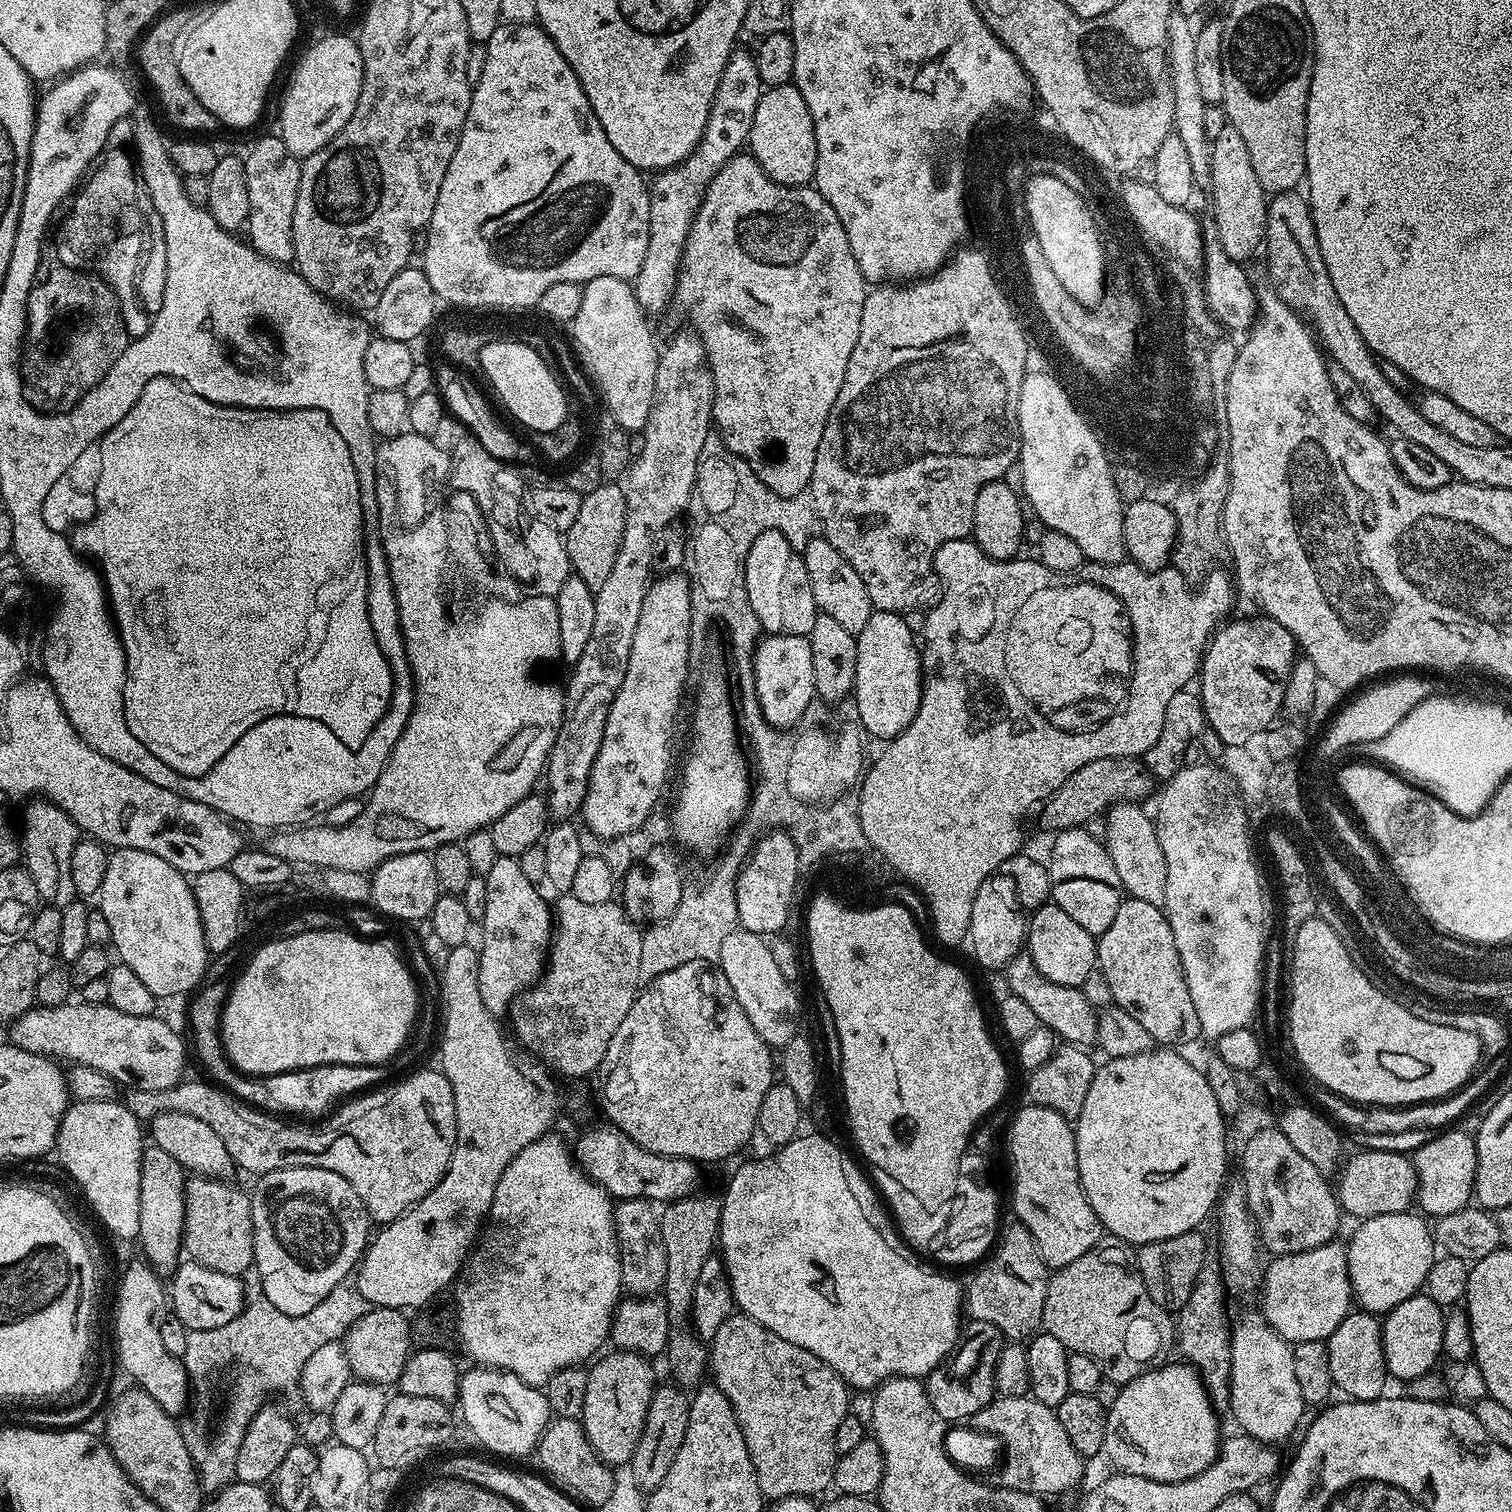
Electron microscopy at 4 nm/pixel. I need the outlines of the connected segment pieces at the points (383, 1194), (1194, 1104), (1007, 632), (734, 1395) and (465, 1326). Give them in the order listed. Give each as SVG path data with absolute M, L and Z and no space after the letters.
M421 1070L397 1084L388 1084L385 1088L377 1087L367 1094L357 1095L315 1122L289 1122L279 1115L252 1107L246 1101L238 1099L233 1092L228 1092L207 1079L188 1079L181 1079L179 1084L166 1090L150 1091L127 1087L122 1094L122 1103L142 1122L150 1122L158 1113L170 1112L199 1118L201 1122L206 1122L206 1126L210 1126L210 1130L214 1130L214 1134L218 1134L218 1138L222 1138L222 1146L226 1146L226 1154L230 1154L233 1165L244 1172L253 1172L253 1177L256 1178L287 1168L330 1170L346 1178L346 1182L354 1186L369 1217L373 1221L380 1220L381 1225L389 1224L391 1220L397 1220L399 1216L406 1214L415 1204L422 1202L422 1198L426 1198L426 1194L430 1194L430 1190L434 1190L438 1182L442 1182L456 1149L456 1111L452 1097L449 1096L452 1087L438 1072Z
M1156 1046L1153 1047L1151 1052L1143 1052L1142 1054L1130 1054L1126 1058L1118 1058L1113 1056L1105 1059L1103 1063L1099 1065L1094 1074L1094 1082L1090 1082L1090 1090L1086 1093L1086 1103L1082 1106L1082 1114L1076 1117L1074 1121L1074 1131L1076 1133L1076 1153L1078 1154L1078 1174L1080 1175L1080 1181L1082 1182L1082 1190L1086 1194L1086 1198L1090 1202L1090 1206L1094 1210L1094 1214L1098 1214L1103 1231L1105 1233L1113 1232L1117 1241L1123 1242L1129 1246L1139 1246L1142 1244L1149 1244L1150 1242L1158 1242L1162 1238L1174 1238L1178 1234L1186 1234L1187 1232L1197 1231L1201 1227L1200 1223L1207 1218L1208 1215L1213 1215L1214 1209L1217 1207L1218 1201L1222 1196L1222 1189L1225 1187L1226 1179L1224 1180L1224 1171L1228 1168L1228 1144L1224 1141L1224 1124L1226 1124L1226 1118L1222 1114L1222 1110L1218 1106L1218 1098L1214 1098L1214 1090L1212 1089L1212 1083L1208 1081L1208 1077L1200 1071L1199 1067L1195 1063L1188 1061L1186 1057L1179 1056L1179 1051L1173 1050L1168 1046Z
M971 538L962 540L951 540L942 546L938 546L938 550L932 556L932 572L940 575L940 580L944 583L944 592L939 593L938 599L927 609L924 618L924 631L922 633L922 691L920 693L920 705L918 706L918 714L914 718L914 722L910 722L910 726L906 726L906 730L902 730L897 736L892 737L883 745L884 748L880 752L880 757L876 761L867 765L866 771L862 776L862 783L858 788L858 803L860 806L860 824L864 831L870 834L871 851L876 851L878 855L885 856L888 864L901 876L901 881L907 882L923 897L924 903L927 905L927 915L932 918L932 932L945 944L948 948L956 948L962 945L968 939L968 931L970 930L970 906L974 906L974 894L978 894L978 886L982 886L985 878L993 875L997 870L1003 869L1006 858L1017 855L1021 851L1020 848L1020 819L1037 805L1048 799L1054 794L1054 790L1058 790L1058 786L1062 786L1062 782L1066 782L1066 778L1070 778L1070 774L1074 774L1074 770L1082 770L1082 766L1086 766L1090 762L1098 762L1102 758L1144 758L1155 743L1158 742L1159 736L1162 734L1162 722L1165 717L1166 706L1169 705L1170 698L1174 694L1187 689L1193 683L1194 677L1200 671L1200 662L1204 655L1204 649L1208 646L1210 637L1215 633L1218 625L1229 615L1228 611L1232 608L1232 599L1237 599L1238 592L1234 587L1234 581L1227 571L1216 572L1212 570L1203 577L1204 585L1197 592L1191 592L1188 589L1185 573L1179 572L1175 566L1160 568L1156 572L1148 572L1145 568L1139 568L1137 564L1131 562L1121 562L1119 564L1093 564L1085 562L1082 567L1073 572L1049 572L1046 565L1041 564L1039 559L1024 560L1025 558L1013 558L1011 560L995 560L990 558L977 546L976 541Z
M733 1314L726 1318L726 1322L722 1322L722 1326L718 1326L718 1334L714 1334L714 1338L710 1341L710 1376L716 1387L722 1390L722 1394L730 1398L730 1406L734 1406L736 1421L742 1430L742 1438L746 1438L746 1450L750 1454L750 1462L754 1462L754 1470L758 1474L758 1486L764 1497L772 1502L785 1500L791 1496L812 1498L817 1495L815 1492L824 1492L827 1488L833 1487L832 1475L838 1459L834 1446L834 1430L838 1430L838 1422L842 1422L842 1418L849 1415L850 1389L838 1373L830 1370L830 1366L826 1366L826 1362L810 1354L810 1350L802 1350L802 1346L794 1346L778 1338L778 1334L766 1330L766 1326L754 1322L754 1318L743 1314Z
M555 1134L540 1136L531 1141L520 1153L502 1170L502 1178L498 1178L498 1186L494 1190L494 1202L490 1219L473 1247L469 1257L464 1261L458 1279L455 1281L456 1300L456 1331L459 1343L473 1356L477 1365L486 1368L498 1368L502 1372L509 1372L522 1382L537 1386L547 1385L552 1376L567 1368L583 1365L583 1360L591 1361L601 1351L604 1340L609 1339L612 1331L612 1316L616 1312L616 1305L622 1299L622 1285L620 1282L620 1255L616 1241L616 1222L614 1219L614 1200L608 1195L601 1184L595 1184L576 1163L573 1153L559 1140Z

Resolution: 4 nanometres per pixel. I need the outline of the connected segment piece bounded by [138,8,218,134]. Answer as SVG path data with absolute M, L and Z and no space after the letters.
M176 8L165 11L152 23L151 28L140 37L138 45L138 60L140 56L140 68L148 79L150 87L156 91L168 120L176 128L181 128L184 134L208 134L218 128L218 121L198 98L194 98L194 90L186 86L186 82L180 73L180 61L178 59L178 45L185 35L186 29L193 23L194 17L188 8Z

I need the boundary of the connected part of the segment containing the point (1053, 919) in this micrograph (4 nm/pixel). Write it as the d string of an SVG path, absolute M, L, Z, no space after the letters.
M1051 902L1035 909L1026 920L1026 955L1038 966L1042 978L1050 978L1058 986L1084 987L1086 978L1098 968L1096 941L1097 937L1082 930L1066 910Z

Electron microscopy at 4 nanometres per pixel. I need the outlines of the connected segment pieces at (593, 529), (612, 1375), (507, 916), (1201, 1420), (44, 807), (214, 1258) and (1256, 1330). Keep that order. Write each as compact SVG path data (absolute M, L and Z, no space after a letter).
M603 482L592 492L583 493L578 518L574 518L574 526L564 536L564 548L568 552L571 571L595 594L606 582L614 558L618 558L618 550L622 542L622 530L626 526L626 498L624 489L616 482Z
M612 1350L609 1356L603 1356L586 1372L588 1381L582 1415L583 1428L590 1446L604 1463L609 1466L627 1465L638 1446L638 1438L642 1438L642 1426L650 1410L650 1398L658 1387L658 1379L652 1369L653 1361L647 1356L619 1350Z
M497 855L494 866L490 866L490 870L484 876L484 881L486 882L486 910L484 911L484 918L482 921L482 927L484 927L484 945L479 945L478 951L480 954L480 969L478 970L478 990L482 994L482 1002L486 1006L486 1010L492 1016L497 1018L503 1017L507 1013L508 1009L512 1007L513 1000L516 999L517 995L529 988L533 984L539 981L545 967L546 967L546 953L551 945L552 937L554 935L554 912L550 907L550 904L547 904L544 901L544 896L537 885L530 883L526 874L522 874L520 869L519 859L515 856L502 856Z
M1187 1362L1179 1363L1161 1363L1153 1367L1152 1371L1144 1372L1123 1385L1118 1398L1108 1409L1103 1455L1109 1456L1116 1467L1113 1469L1119 1470L1125 1476L1150 1478L1163 1484L1182 1482L1202 1474L1202 1470L1206 1470L1220 1455L1222 1435L1220 1436L1220 1424L1216 1421L1218 1413L1212 1407L1212 1400L1195 1368Z
M43 798L29 801L22 820L21 847L24 866L34 878L41 901L49 907L65 908L77 899L71 881L70 863L74 846L80 841L76 823L56 804Z
M193 1175L184 1186L184 1243L183 1251L187 1253L193 1260L197 1260L202 1266L206 1266L210 1270L218 1270L218 1274L230 1274L231 1276L243 1277L244 1271L251 1269L254 1264L254 1234L252 1233L252 1206L249 1203L250 1196L246 1191L243 1192L240 1188L235 1188L232 1184L227 1184L229 1181L224 1178L213 1178L211 1176Z
M1259 1311L1244 1312L1240 1321L1232 1324L1232 1373L1228 1387L1230 1416L1240 1423L1239 1431L1264 1444L1275 1445L1276 1440L1284 1440L1300 1424L1306 1405L1302 1398L1302 1389L1298 1387L1298 1378L1294 1375L1293 1345L1283 1340L1271 1328Z

